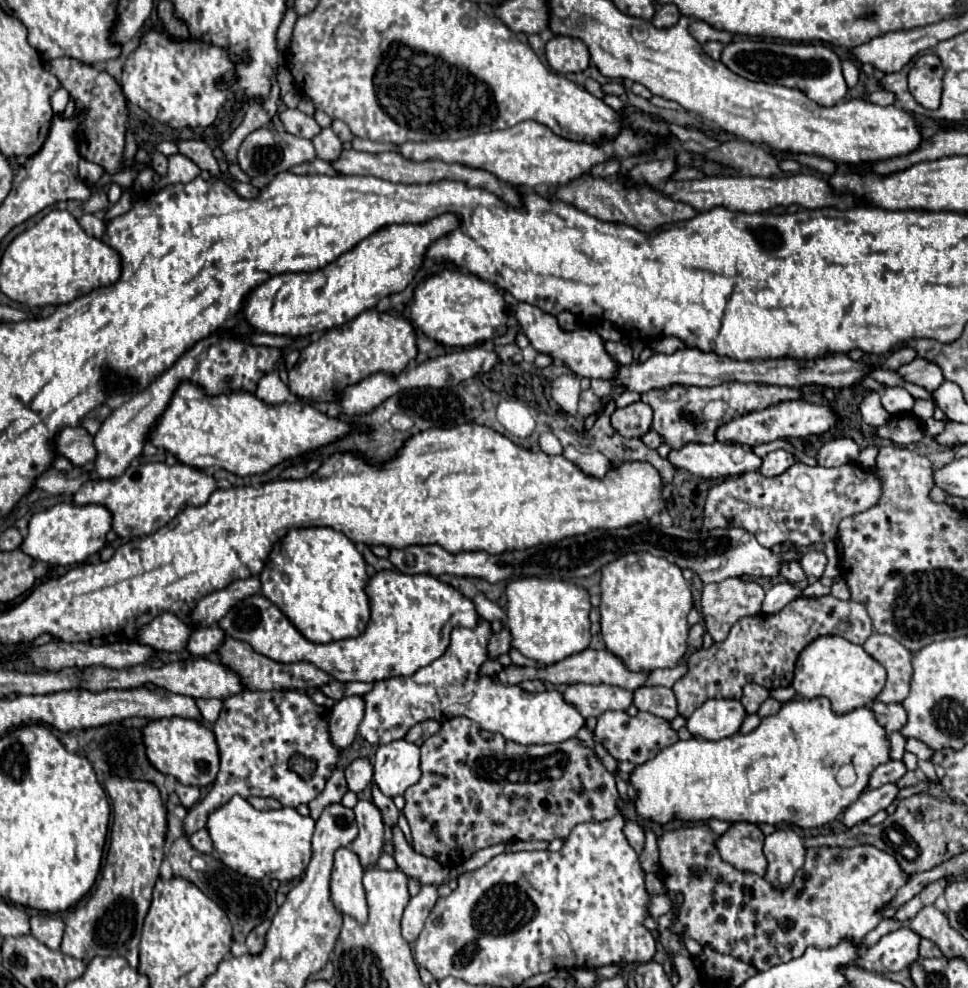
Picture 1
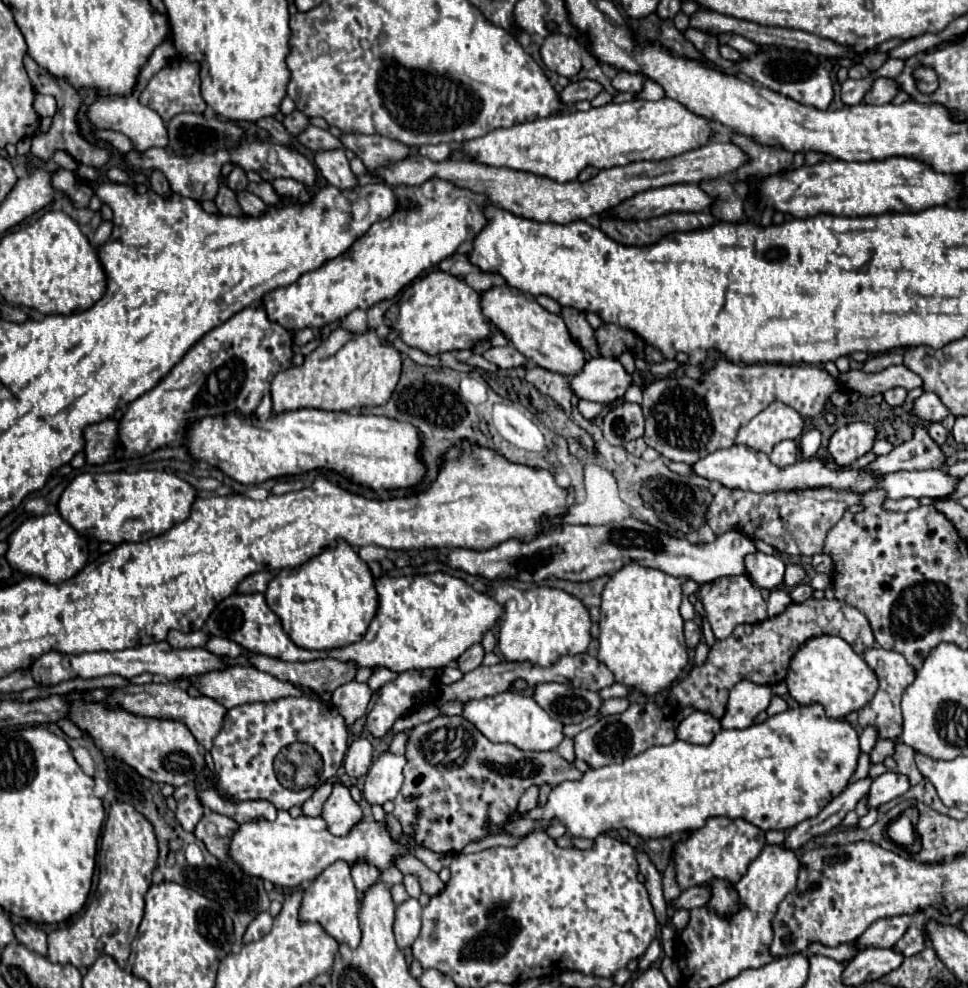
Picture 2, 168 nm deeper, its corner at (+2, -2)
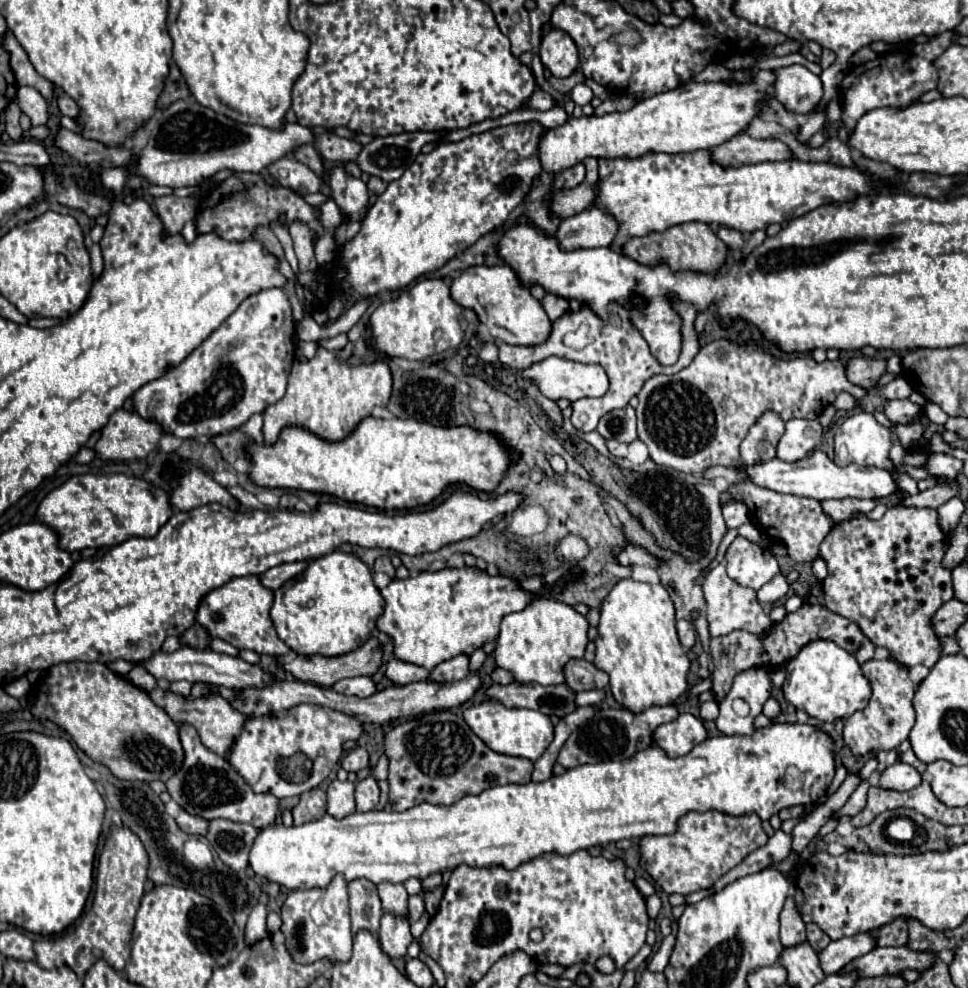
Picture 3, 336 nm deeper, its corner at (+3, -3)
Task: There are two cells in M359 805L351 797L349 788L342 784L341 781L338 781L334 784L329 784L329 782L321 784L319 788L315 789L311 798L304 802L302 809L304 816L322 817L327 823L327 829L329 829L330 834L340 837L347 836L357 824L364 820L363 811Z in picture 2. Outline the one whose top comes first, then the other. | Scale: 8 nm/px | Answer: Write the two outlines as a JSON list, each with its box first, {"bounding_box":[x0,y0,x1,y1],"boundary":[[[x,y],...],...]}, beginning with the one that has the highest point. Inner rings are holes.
[{"bounding_box":[321,781,364,837],"boundary":[[[341,781],[335,782],[331,796],[327,798],[323,805],[323,811],[321,814],[321,817],[327,823],[327,829],[329,829],[330,834],[337,837],[347,836],[347,834],[357,826],[357,824],[364,820],[363,811],[359,805],[360,804],[355,802],[351,797],[350,790],[347,786],[342,784]]]},{"bounding_box":[302,782,334,817],"boundary":[[[324,782],[315,789],[315,792],[308,798],[306,802],[302,805],[303,815],[310,817],[321,817],[323,811],[323,805],[325,804],[327,798],[331,796],[334,784],[329,784],[329,782]]]}]

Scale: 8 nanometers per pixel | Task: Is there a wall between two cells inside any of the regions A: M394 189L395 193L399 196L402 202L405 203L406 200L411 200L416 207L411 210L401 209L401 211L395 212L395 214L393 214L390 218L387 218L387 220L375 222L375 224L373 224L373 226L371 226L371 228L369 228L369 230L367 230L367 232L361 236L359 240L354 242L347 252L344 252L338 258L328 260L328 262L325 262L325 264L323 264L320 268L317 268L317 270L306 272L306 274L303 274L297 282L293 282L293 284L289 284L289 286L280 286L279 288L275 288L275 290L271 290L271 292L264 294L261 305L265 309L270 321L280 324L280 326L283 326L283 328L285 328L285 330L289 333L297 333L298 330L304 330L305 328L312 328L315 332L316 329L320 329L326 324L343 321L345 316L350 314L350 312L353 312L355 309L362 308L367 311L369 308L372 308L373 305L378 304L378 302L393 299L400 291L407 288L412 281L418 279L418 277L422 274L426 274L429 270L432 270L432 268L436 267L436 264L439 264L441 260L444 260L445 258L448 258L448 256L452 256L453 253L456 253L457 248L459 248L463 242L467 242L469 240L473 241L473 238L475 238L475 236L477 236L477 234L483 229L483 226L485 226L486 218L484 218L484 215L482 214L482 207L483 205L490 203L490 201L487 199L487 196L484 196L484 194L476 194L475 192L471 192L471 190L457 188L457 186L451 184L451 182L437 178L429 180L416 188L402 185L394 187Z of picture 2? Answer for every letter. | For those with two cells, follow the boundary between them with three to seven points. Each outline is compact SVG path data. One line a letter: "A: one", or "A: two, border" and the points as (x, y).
A: one

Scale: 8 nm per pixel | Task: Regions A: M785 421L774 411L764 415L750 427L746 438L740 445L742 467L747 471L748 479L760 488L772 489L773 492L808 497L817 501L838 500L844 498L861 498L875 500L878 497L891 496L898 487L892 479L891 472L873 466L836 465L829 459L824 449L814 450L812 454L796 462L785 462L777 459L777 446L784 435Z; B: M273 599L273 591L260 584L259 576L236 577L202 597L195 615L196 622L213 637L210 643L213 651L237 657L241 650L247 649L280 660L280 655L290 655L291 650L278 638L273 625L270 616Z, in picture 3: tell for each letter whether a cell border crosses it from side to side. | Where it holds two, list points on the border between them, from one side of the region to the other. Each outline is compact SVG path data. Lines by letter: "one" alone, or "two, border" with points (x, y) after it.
A: two, border (776, 458), (772, 457), (762, 462), (753, 462), (742, 466)
B: two, border (213, 638), (217, 637), (226, 640), (240, 650)

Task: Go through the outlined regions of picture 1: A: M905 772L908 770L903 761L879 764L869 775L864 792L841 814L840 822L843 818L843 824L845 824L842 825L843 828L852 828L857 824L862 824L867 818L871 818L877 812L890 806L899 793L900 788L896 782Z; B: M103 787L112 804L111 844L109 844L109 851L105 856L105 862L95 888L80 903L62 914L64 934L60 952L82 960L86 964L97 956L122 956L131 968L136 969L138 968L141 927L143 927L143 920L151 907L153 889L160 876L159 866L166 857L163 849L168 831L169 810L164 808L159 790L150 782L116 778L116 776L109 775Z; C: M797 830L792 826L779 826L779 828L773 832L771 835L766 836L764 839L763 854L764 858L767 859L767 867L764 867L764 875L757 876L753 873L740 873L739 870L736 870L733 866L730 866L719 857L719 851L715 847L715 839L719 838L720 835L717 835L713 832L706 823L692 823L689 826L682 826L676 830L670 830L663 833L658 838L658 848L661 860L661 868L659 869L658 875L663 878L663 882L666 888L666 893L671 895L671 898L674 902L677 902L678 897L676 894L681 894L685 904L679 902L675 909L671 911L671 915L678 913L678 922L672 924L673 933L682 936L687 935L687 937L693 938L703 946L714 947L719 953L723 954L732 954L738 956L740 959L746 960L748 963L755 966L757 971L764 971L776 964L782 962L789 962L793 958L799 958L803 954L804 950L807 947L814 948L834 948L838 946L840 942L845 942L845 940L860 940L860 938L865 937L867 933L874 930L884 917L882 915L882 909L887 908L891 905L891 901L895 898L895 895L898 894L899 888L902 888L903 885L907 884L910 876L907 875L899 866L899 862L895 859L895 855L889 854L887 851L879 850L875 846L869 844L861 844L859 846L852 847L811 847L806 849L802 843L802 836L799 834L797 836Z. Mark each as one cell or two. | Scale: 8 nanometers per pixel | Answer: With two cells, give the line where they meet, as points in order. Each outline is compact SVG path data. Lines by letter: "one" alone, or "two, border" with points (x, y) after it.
A: two, border (895, 783), (883, 783), (864, 791)
B: one
C: two, border (806, 849), (802, 865), (794, 873), (791, 883), (785, 888), (773, 888), (762, 876)

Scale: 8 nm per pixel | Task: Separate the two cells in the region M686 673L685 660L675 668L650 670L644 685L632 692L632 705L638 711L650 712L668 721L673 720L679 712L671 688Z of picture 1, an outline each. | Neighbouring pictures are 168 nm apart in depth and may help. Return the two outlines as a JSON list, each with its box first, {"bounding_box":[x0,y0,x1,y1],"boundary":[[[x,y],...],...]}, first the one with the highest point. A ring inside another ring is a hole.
[{"bounding_box":[645,661,687,688],"boundary":[[[681,661],[677,664],[675,668],[667,669],[656,669],[650,670],[648,672],[647,678],[645,680],[645,686],[666,686],[667,688],[672,688],[673,684],[682,678],[684,674],[687,673],[687,663],[686,661]]]},{"bounding_box":[632,686,678,721],"boundary":[[[641,686],[632,692],[632,705],[668,721],[678,716],[675,695],[666,686]]]}]

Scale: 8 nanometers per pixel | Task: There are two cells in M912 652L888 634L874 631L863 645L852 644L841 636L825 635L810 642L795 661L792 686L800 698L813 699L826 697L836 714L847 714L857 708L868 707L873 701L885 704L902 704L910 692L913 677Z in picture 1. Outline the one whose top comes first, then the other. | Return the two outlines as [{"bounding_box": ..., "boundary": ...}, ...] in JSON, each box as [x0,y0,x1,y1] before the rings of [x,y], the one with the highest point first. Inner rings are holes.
[{"bounding_box":[863,631,913,704],"boundary":[[[874,631],[863,643],[863,648],[885,669],[886,683],[876,701],[885,704],[902,704],[910,692],[913,677],[912,652],[888,634]]]},{"bounding_box":[792,635,886,714],"boundary":[[[825,635],[810,642],[795,661],[792,686],[800,698],[826,697],[836,714],[847,714],[868,707],[885,687],[886,671],[865,652],[862,645],[852,644],[841,636]]]}]

